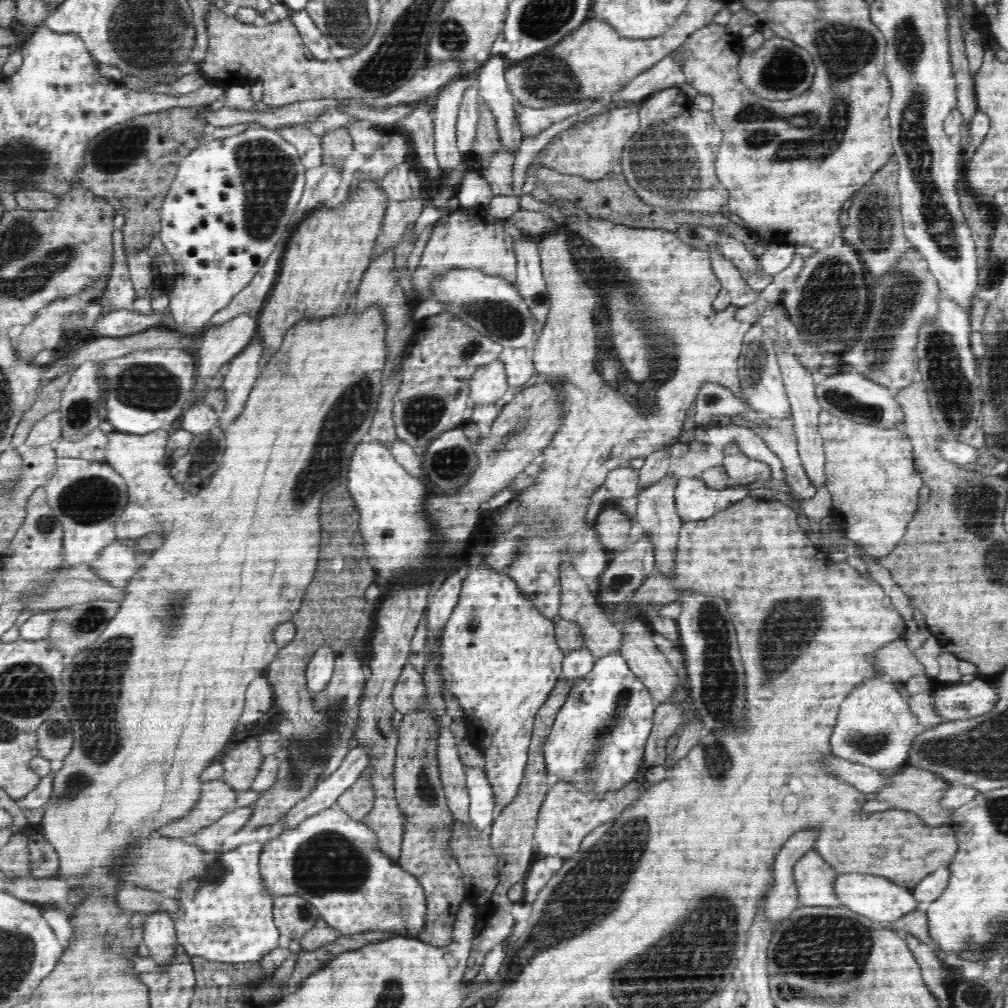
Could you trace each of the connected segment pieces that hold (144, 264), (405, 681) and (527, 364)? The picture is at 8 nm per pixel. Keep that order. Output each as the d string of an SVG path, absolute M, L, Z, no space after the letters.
M148 246L128 254L127 265L129 266L129 276L132 286L136 292L135 298L146 298L153 292L152 258L148 255Z
M410 662L406 663L392 693L395 709L403 715L420 710L424 696L426 687L421 674Z
M525 347L503 349L499 360L503 362L507 383L510 386L517 387L526 384L536 372L534 361L528 348Z

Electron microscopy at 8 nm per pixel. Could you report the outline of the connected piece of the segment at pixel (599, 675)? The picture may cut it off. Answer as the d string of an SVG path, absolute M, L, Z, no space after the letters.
M609 653L593 664L587 676L580 678L556 715L552 730L544 743L544 760L547 776L552 782L571 782L580 792L593 794L602 800L608 792L620 790L636 779L643 762L655 714L656 702L644 683L630 670L628 661L618 653Z

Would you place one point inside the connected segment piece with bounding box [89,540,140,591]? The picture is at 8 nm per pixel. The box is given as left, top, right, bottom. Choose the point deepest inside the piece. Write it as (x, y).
(116, 564)

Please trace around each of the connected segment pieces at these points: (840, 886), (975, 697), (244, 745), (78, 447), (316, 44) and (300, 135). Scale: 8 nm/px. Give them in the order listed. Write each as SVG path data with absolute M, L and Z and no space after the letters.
M866 873L838 875L834 881L834 891L840 900L840 905L857 915L866 916L883 925L922 908L918 900L914 898L912 890L902 888L886 878L866 875Z
M978 677L973 682L947 684L932 692L936 714L946 721L979 717L994 708L997 688Z
M256 736L248 737L234 749L223 754L220 760L224 765L222 779L237 792L246 792L252 789L252 784L264 764L264 755L260 751L260 741Z
M100 428L92 430L84 440L60 440L54 444L57 459L83 459L92 462L105 462L105 448L108 435Z
M305 10L292 12L290 19L298 29L306 49L314 55L314 59L322 62L333 59L326 37Z
M288 126L288 128L280 128L278 132L296 147L300 160L307 169L322 164L322 139L308 127Z

